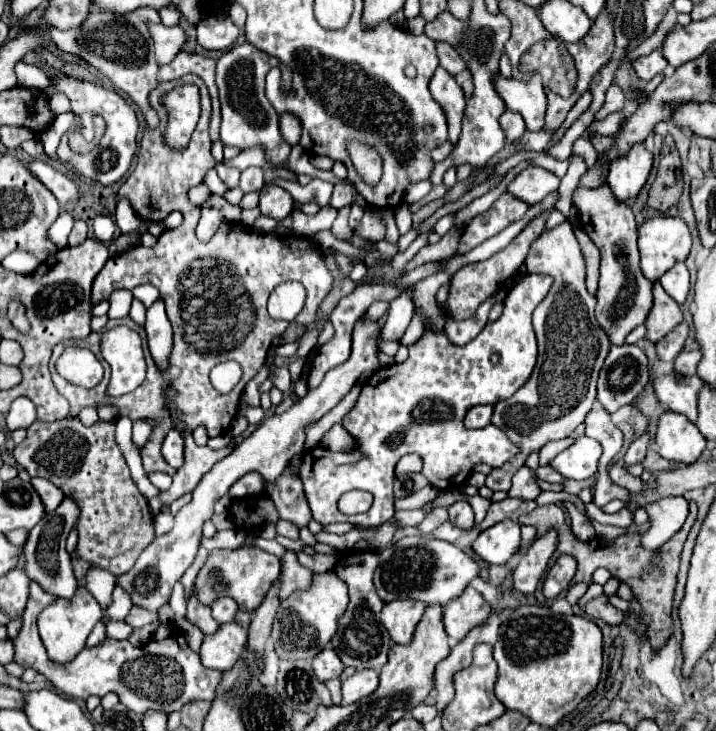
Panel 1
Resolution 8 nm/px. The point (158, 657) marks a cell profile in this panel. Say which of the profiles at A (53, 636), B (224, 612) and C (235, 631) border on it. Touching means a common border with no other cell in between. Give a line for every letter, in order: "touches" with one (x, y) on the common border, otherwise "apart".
A: touches (42, 641)
B: apart
C: touches (207, 666)

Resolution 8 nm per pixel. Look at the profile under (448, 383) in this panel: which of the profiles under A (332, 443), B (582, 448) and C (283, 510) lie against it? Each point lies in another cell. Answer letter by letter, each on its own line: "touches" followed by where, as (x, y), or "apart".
A: touches (345, 450)
B: apart
C: touches (306, 498)

